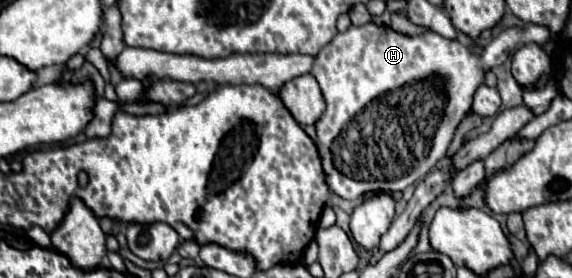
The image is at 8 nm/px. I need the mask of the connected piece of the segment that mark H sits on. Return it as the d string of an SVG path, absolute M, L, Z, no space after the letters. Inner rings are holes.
M375 22L359 28L349 26L347 32L337 34L333 42L315 56L311 70L327 102L315 126L319 138L317 148L329 188L341 198L357 200L369 192L403 192L419 178L425 178L425 174L445 158L459 122L471 110L475 90L485 82L485 74L505 62L509 52L519 46L527 42L545 46L551 40L547 26L525 24L523 28L505 28L483 48L483 54L477 56L459 40L447 40L437 32L405 36ZM427 76L443 78L447 106L427 158L415 162L415 80Z

